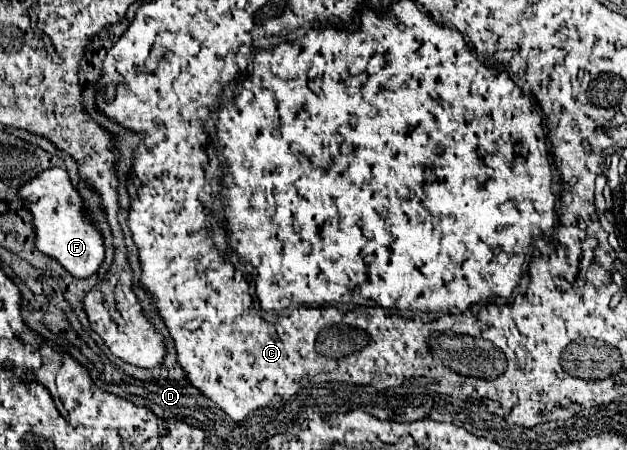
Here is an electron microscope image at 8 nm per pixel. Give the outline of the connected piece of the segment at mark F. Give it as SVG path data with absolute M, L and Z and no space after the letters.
M55 167L43 175L37 175L31 179L31 183L25 183L21 187L21 197L35 217L39 251L57 259L77 279L87 279L101 269L105 259L101 229L93 223L93 217L85 207L85 199L79 195L77 187L73 187L65 169Z

